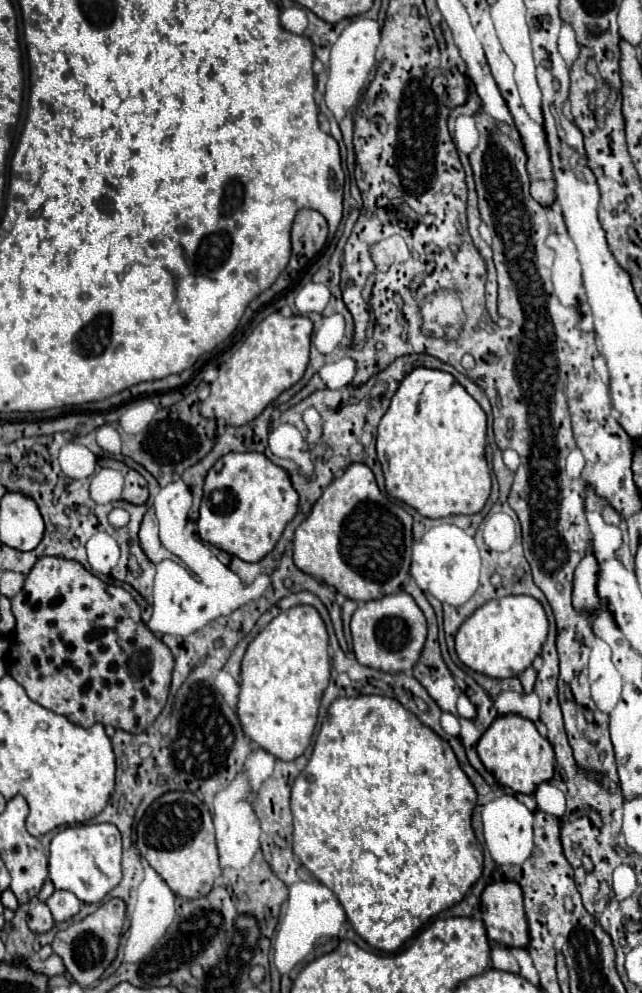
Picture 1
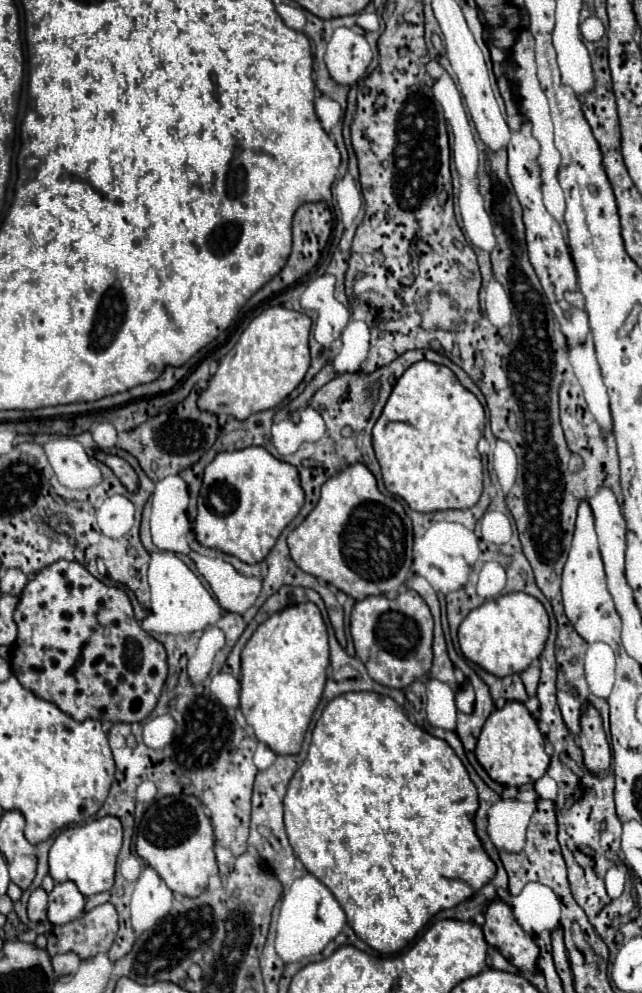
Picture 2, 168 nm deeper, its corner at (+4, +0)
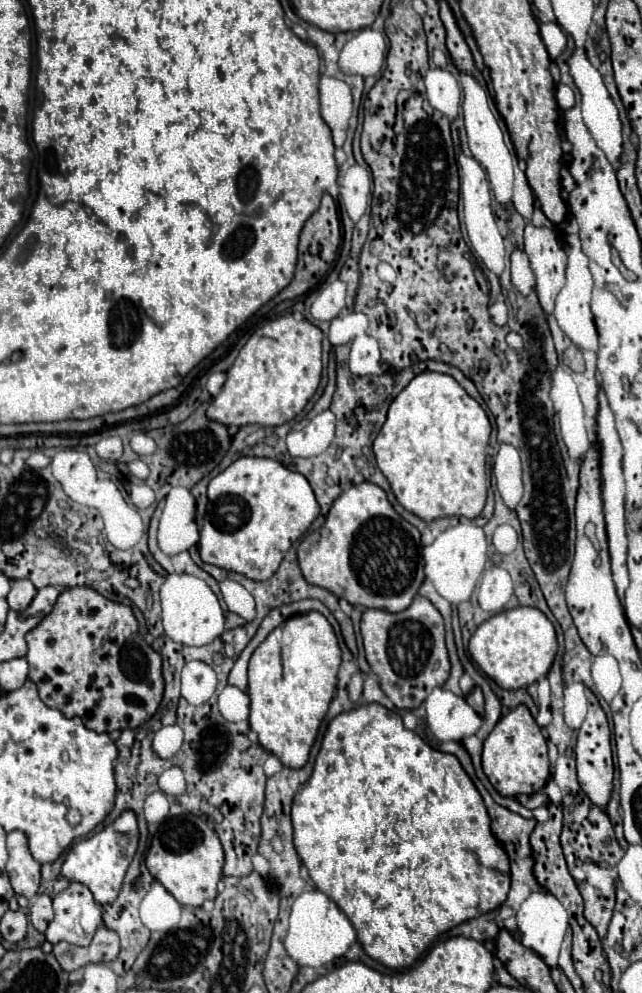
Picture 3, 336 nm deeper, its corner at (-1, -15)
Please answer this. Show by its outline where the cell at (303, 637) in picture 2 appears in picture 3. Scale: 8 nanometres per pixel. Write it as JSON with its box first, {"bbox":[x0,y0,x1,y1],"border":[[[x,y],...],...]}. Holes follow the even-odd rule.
{"bbox":[249,611,341,767],"border":[[[309,611],[309,613],[301,613],[301,615],[293,615],[289,617],[287,621],[283,621],[279,627],[275,627],[267,639],[255,649],[251,661],[249,661],[249,699],[251,699],[251,715],[249,715],[249,725],[251,729],[257,733],[259,737],[259,743],[273,755],[279,757],[279,761],[285,765],[285,767],[303,767],[309,759],[309,751],[311,751],[311,745],[315,743],[315,737],[317,737],[317,731],[319,731],[319,725],[329,709],[329,699],[333,697],[335,693],[335,685],[337,685],[337,673],[339,673],[339,665],[341,665],[341,649],[339,649],[339,641],[337,641],[337,635],[331,627],[331,623],[325,619],[325,615],[321,615],[319,611]]]}

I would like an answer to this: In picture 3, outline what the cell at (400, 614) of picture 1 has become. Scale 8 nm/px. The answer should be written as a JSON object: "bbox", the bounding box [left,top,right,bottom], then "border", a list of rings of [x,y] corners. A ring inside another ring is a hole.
{"bbox":[361,595,451,709],"border":[[[417,595],[401,613],[367,609],[361,619],[361,635],[371,671],[381,677],[381,689],[399,709],[417,709],[429,691],[441,687],[451,673],[441,613],[425,597]]]}

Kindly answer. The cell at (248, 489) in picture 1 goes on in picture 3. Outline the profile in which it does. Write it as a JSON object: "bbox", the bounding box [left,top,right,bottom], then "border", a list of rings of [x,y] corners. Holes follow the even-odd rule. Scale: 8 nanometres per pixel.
{"bbox":[199,457,319,581],"border":[[[241,457],[209,481],[207,515],[199,553],[209,565],[235,571],[253,581],[269,579],[289,547],[319,515],[309,481],[281,463],[263,457]]]}

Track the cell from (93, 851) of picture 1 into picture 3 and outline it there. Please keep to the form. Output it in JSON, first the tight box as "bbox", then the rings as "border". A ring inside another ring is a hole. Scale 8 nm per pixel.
{"bbox":[61,811,139,903],"border":[[[123,811],[111,825],[107,825],[103,831],[95,833],[93,837],[77,841],[69,855],[67,861],[61,867],[61,875],[69,881],[79,881],[87,885],[95,897],[97,903],[113,903],[115,897],[119,895],[123,877],[127,873],[129,863],[135,857],[139,845],[139,829],[137,829],[137,815],[133,811]]]}

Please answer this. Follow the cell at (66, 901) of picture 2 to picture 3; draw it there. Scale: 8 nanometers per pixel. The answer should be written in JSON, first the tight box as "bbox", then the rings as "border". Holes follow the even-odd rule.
{"bbox":[45,881,103,947],"border":[[[71,881],[67,889],[53,897],[55,919],[45,929],[45,937],[51,943],[67,941],[79,947],[87,947],[99,927],[103,927],[101,905],[93,899],[89,887]]]}

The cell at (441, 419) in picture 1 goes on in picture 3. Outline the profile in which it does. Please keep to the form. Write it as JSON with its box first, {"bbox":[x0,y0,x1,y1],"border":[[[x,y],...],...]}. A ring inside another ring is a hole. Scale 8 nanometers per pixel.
{"bbox":[373,371,491,521],"border":[[[425,371],[425,373],[419,373],[411,379],[411,383],[393,399],[393,403],[389,405],[389,411],[387,411],[387,421],[383,423],[377,439],[373,441],[373,453],[375,453],[375,459],[377,459],[377,465],[379,469],[383,471],[383,475],[389,479],[389,485],[397,497],[397,501],[411,513],[415,513],[417,517],[421,517],[423,521],[433,521],[433,519],[439,519],[439,517],[467,517],[467,519],[473,519],[473,517],[479,517],[479,513],[483,511],[483,505],[485,505],[485,497],[487,497],[487,473],[485,473],[485,449],[489,445],[489,435],[491,435],[491,423],[489,423],[489,417],[485,413],[485,409],[473,399],[467,395],[467,391],[451,377],[451,375],[443,375],[443,373],[431,373],[431,371]]]}

